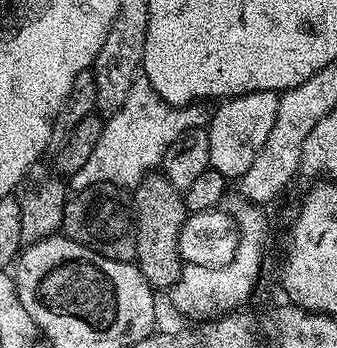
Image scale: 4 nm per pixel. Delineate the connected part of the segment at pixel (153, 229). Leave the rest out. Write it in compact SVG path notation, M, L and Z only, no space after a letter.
M149 174L134 189L133 195L135 195L133 215L137 225L135 255L139 273L150 282L152 289L170 289L171 285L178 282L184 266L184 261L179 256L179 235L189 213L183 201L183 193L175 188L173 182L169 182L166 176Z

